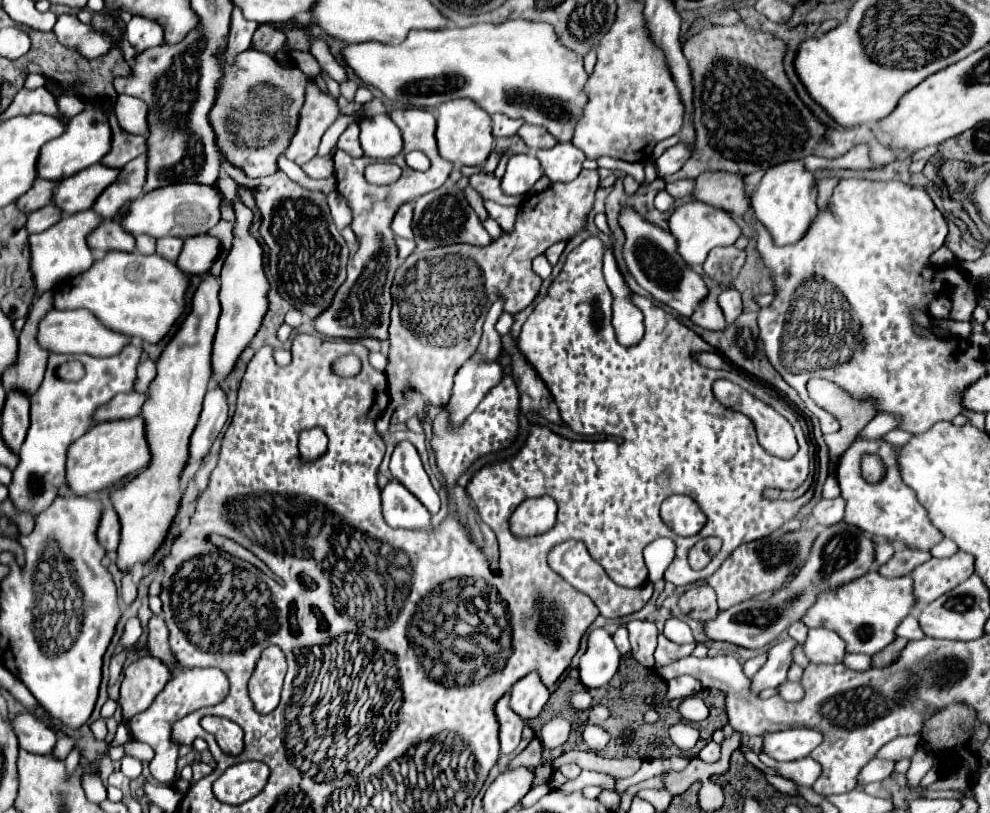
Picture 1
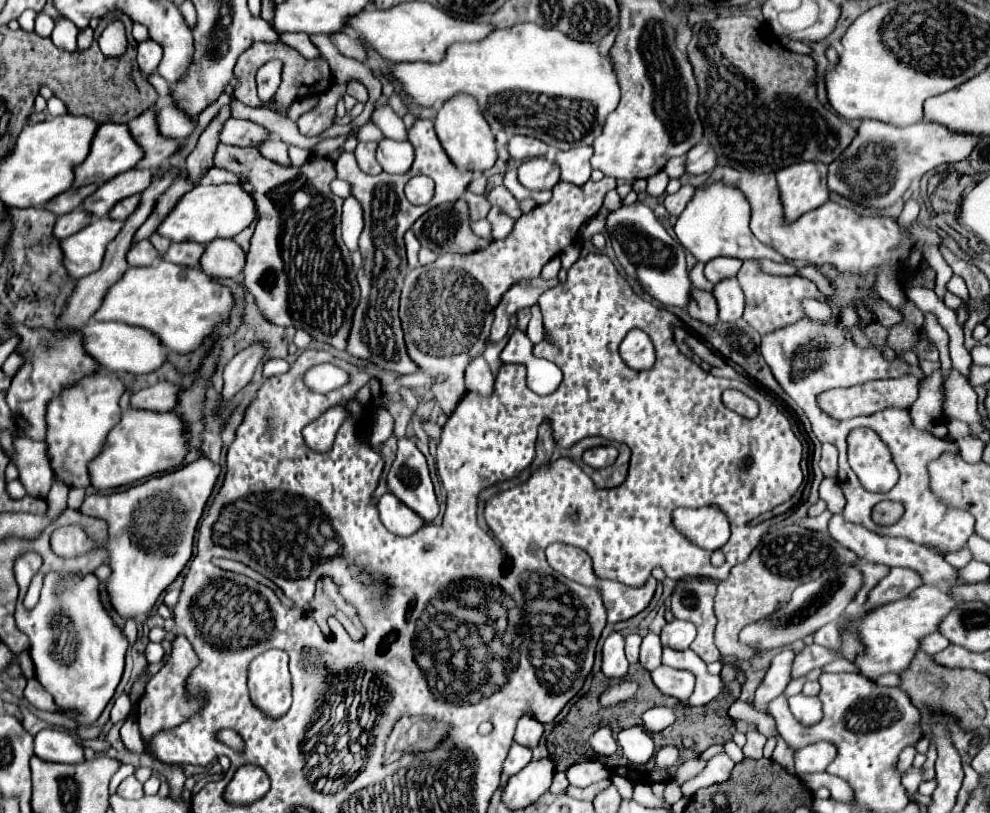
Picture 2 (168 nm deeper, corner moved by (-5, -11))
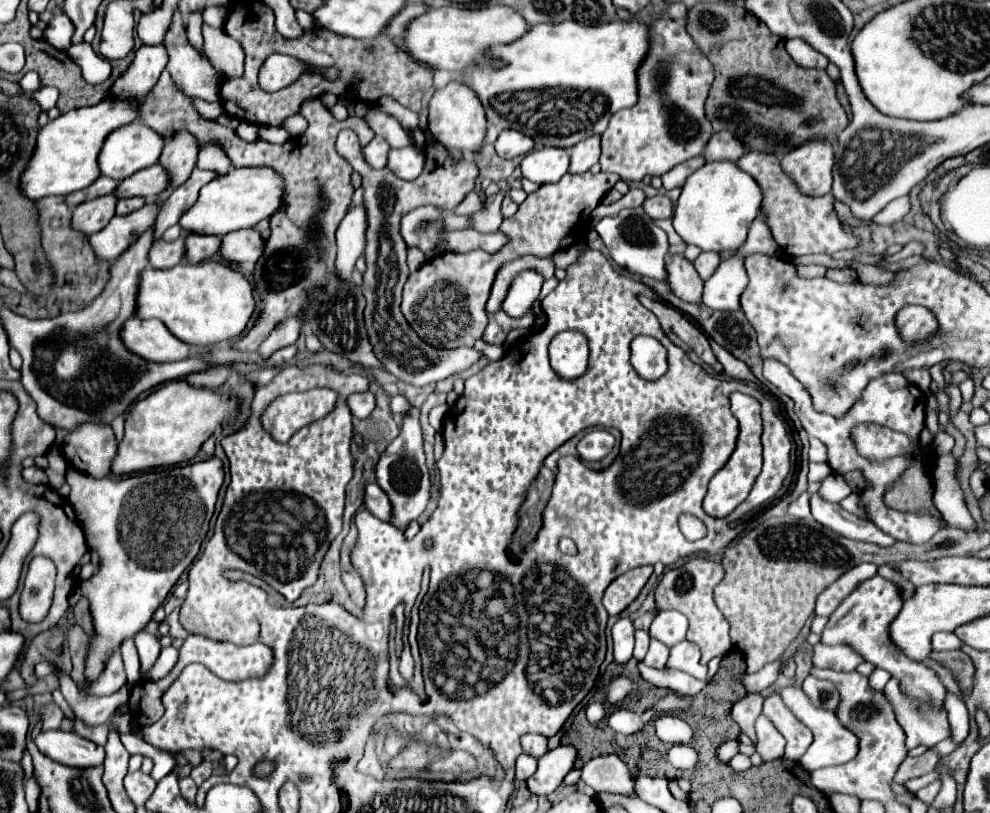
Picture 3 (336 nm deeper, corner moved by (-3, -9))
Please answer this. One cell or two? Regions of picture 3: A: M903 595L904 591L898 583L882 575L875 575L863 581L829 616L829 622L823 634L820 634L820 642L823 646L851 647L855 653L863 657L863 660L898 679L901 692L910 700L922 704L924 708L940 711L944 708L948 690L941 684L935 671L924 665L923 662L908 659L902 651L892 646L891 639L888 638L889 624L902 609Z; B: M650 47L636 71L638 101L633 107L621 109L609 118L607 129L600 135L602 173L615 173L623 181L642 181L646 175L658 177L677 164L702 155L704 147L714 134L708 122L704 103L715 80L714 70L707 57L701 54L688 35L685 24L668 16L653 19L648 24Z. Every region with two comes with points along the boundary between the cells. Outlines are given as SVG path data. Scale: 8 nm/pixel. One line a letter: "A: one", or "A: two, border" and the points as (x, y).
A: one
B: one

